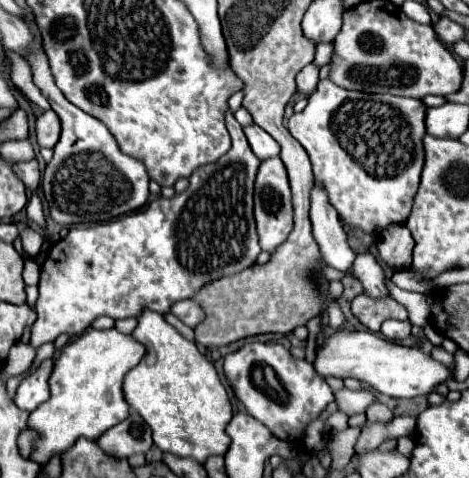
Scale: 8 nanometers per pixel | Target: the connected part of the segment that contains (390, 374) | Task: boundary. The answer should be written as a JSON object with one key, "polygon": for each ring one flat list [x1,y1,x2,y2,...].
{"polygon":[[338,329,334,335,316,351,314,369,320,377,338,377,338,379,358,379,360,383,372,387,378,393,392,397,416,397,430,393,436,385,452,377,452,371,442,363,434,361,430,355,422,353,418,347,402,347,382,339,370,331,350,331]]}

